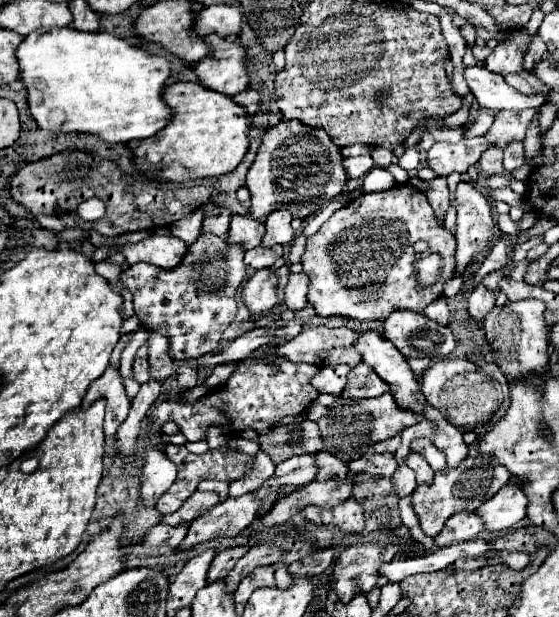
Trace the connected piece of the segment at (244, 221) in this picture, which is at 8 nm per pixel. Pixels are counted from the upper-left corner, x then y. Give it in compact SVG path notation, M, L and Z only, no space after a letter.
M233 215L229 227L229 243L245 243L245 249L257 247L261 243L261 235L265 233L265 225L259 219L249 215Z

